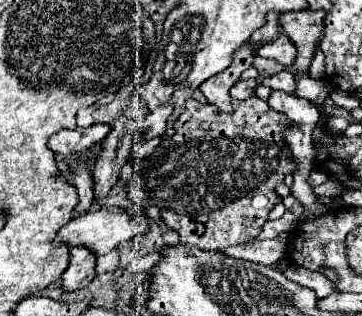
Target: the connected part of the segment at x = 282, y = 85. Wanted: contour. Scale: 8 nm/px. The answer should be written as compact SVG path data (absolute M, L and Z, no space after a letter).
M283 69L281 73L277 73L277 75L271 75L269 79L265 79L265 81L261 81L263 85L267 85L267 87L271 87L271 89L281 89L281 91L285 91L285 93L293 93L295 91L295 75L291 73L291 71L287 71L287 69Z

